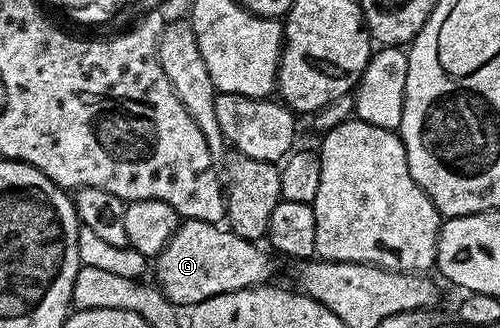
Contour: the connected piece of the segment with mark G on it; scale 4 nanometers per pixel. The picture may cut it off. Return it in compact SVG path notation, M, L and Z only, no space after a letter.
M182 220L171 235L171 239L163 247L163 251L157 254L155 284L172 305L192 307L220 293L248 289L250 285L264 285L274 280L273 261L260 249L262 247L260 244L235 235L233 230L228 227L222 228L223 230L221 228L220 224L212 221Z

